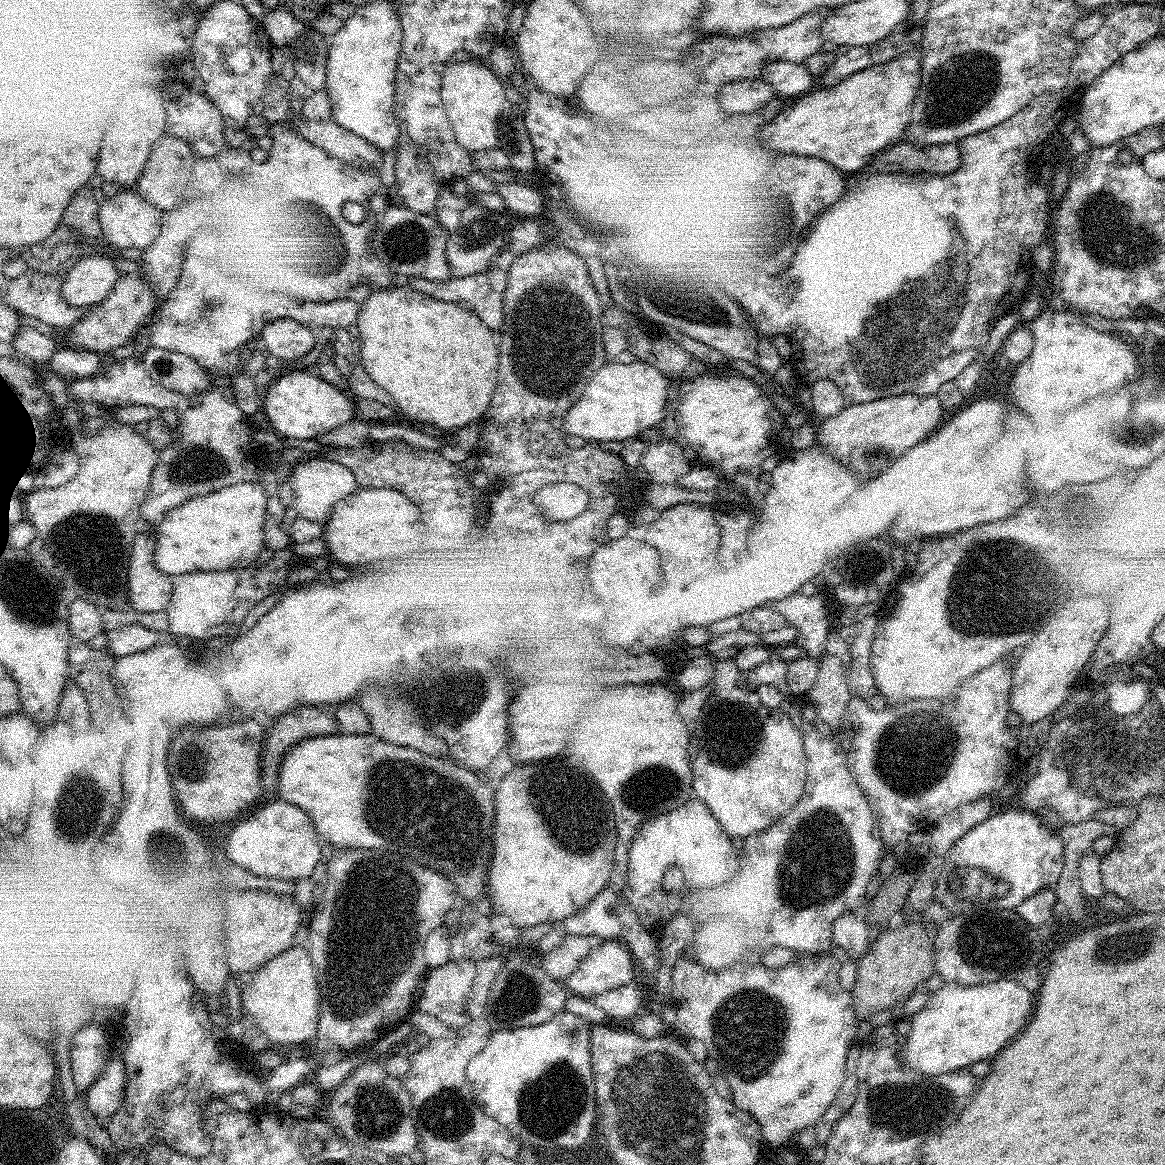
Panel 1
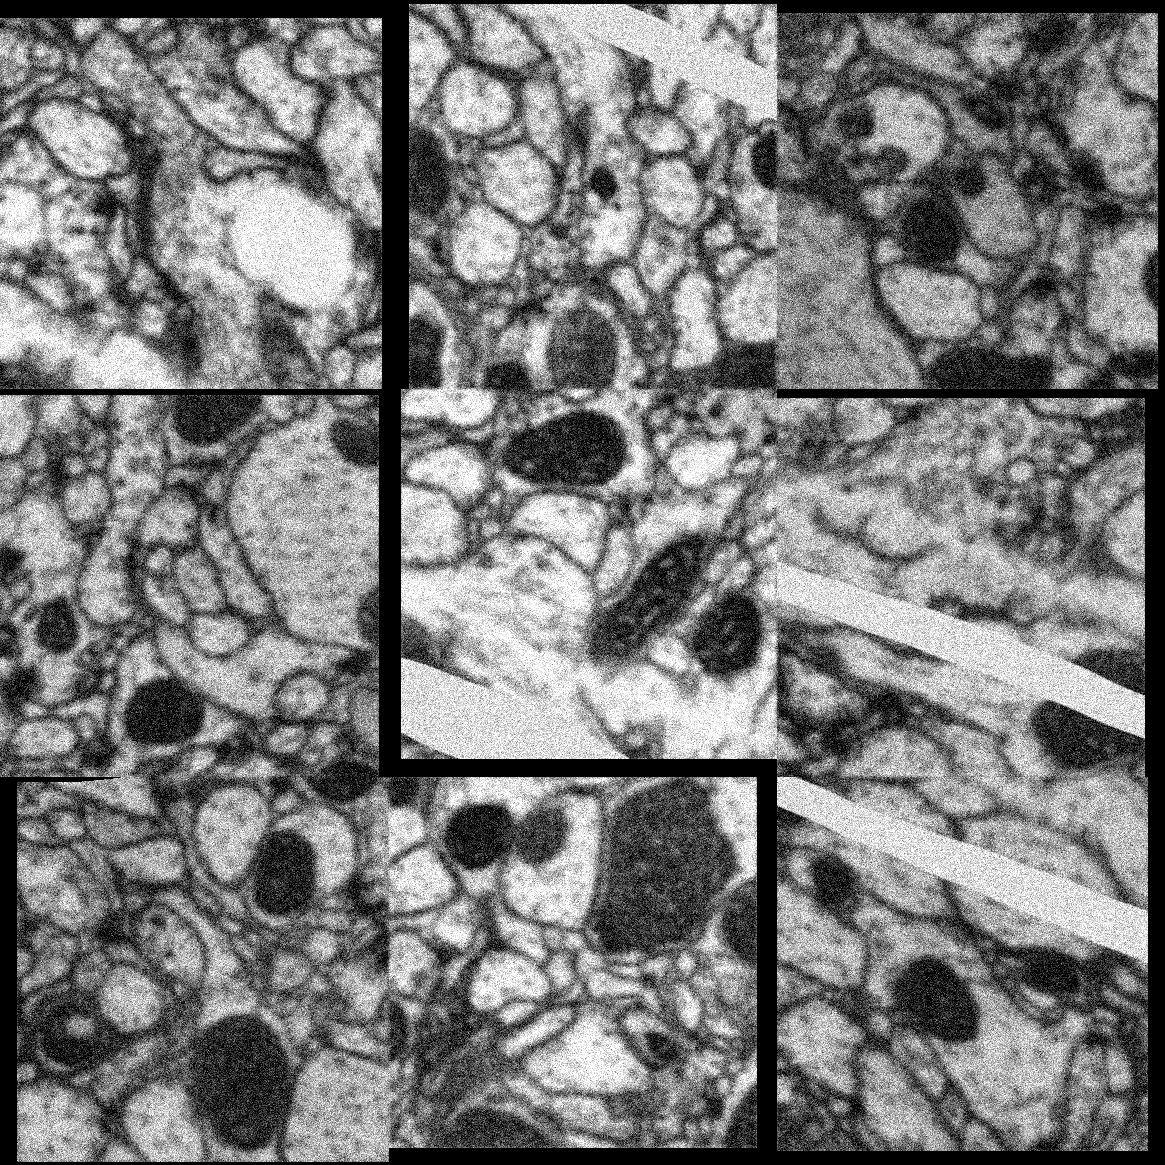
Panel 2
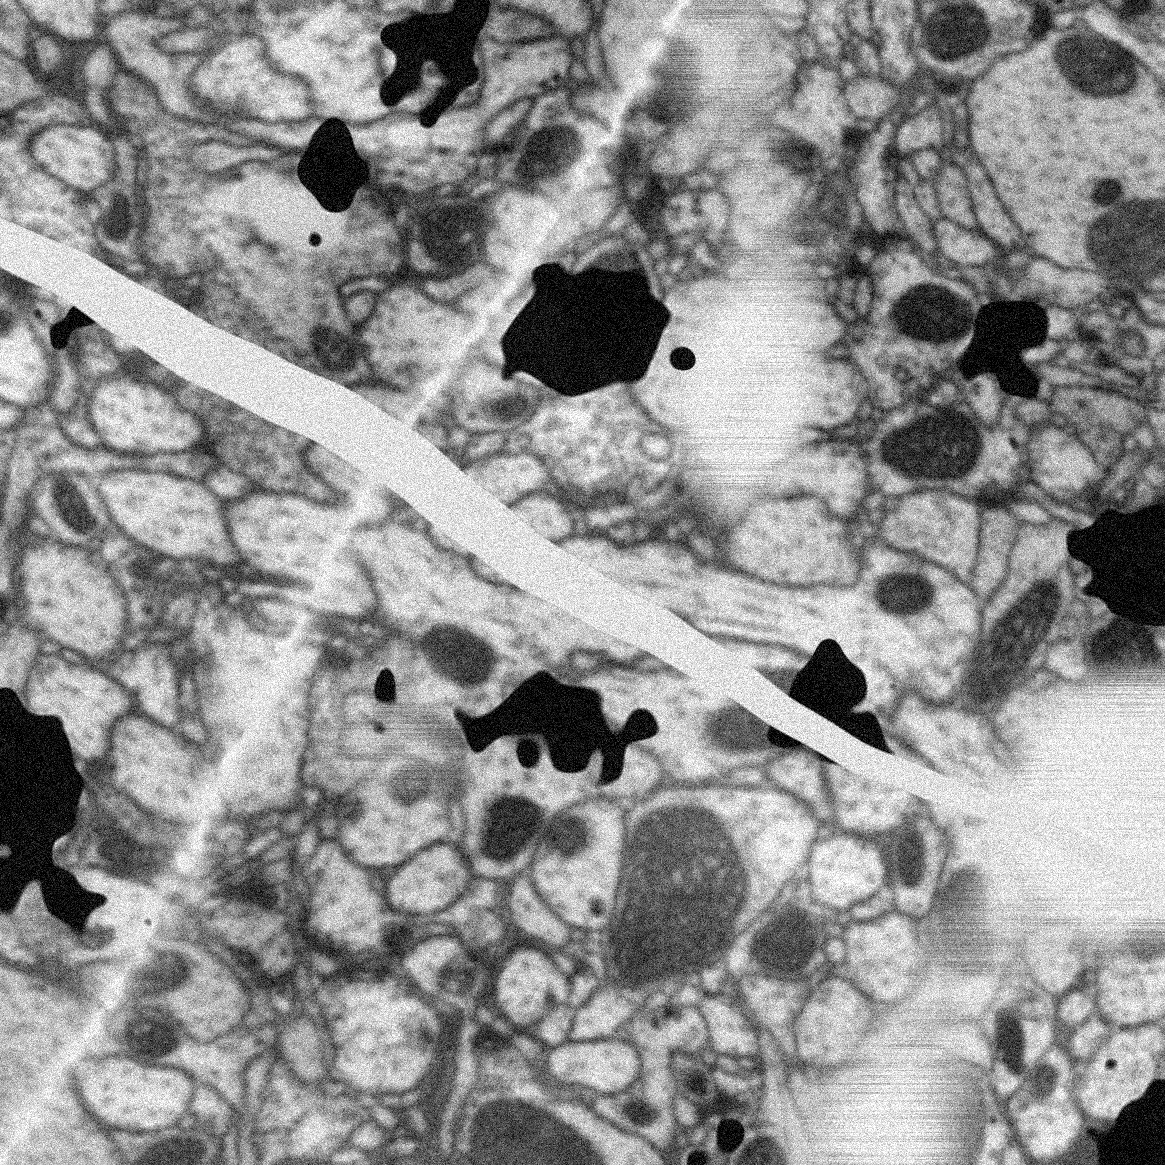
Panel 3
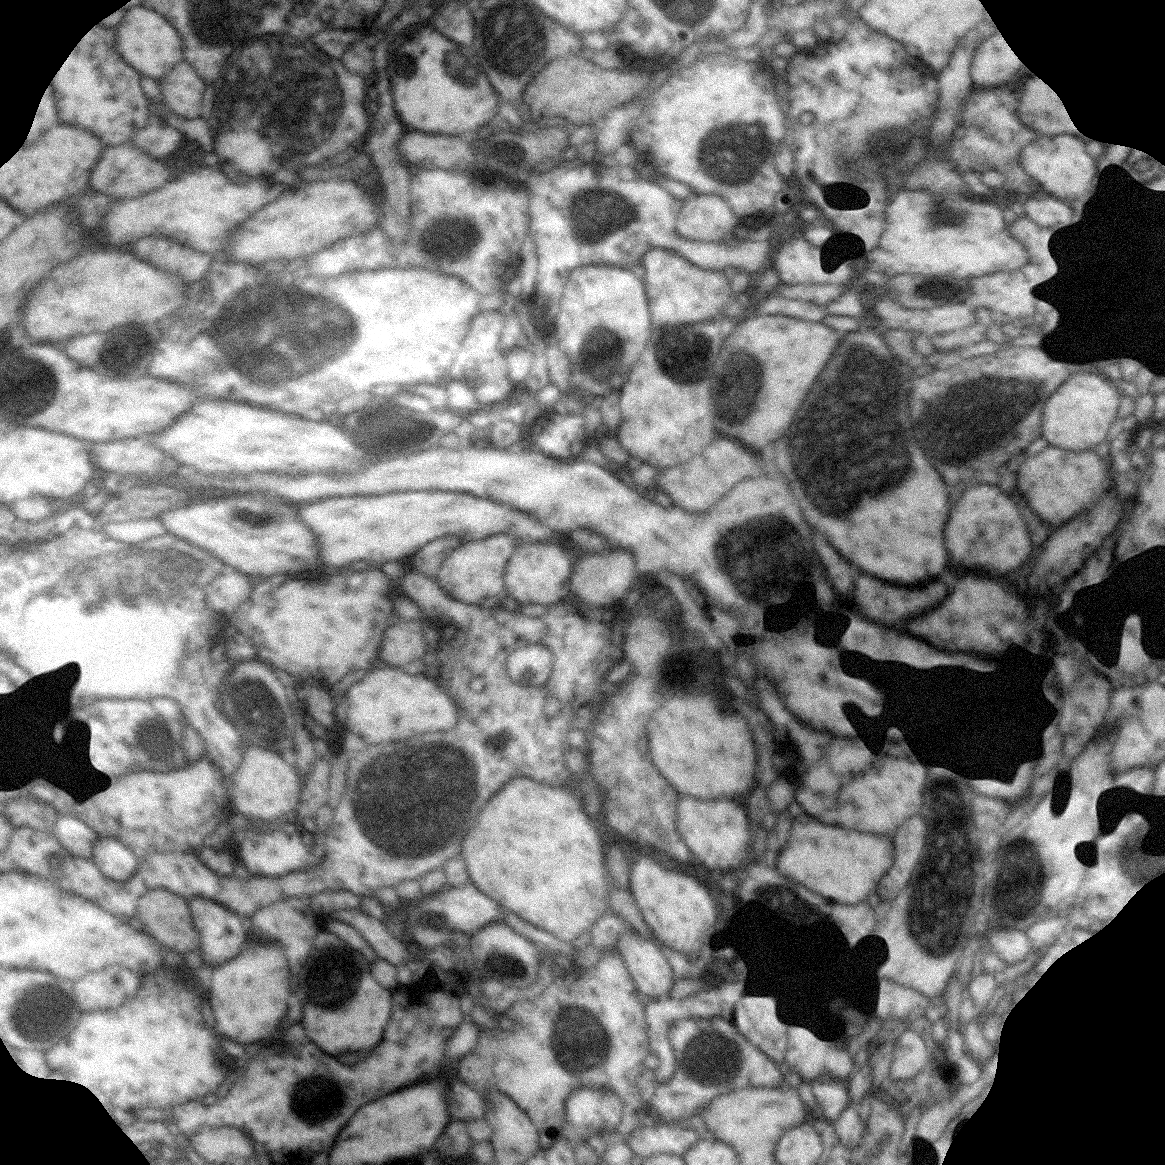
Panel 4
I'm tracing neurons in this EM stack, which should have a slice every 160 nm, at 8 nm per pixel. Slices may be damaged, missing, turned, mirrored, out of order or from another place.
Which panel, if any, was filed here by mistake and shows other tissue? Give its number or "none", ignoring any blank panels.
none

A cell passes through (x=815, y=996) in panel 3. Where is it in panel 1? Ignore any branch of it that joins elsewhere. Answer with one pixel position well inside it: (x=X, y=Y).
(x=283, y=996)

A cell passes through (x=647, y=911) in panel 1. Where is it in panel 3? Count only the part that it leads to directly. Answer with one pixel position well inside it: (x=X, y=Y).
(x=427, y=883)

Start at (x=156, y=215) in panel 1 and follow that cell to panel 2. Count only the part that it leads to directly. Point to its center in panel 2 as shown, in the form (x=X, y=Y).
(x=221, y=634)

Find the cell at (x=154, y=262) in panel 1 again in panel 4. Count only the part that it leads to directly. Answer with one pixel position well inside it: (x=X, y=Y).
(x=666, y=1139)

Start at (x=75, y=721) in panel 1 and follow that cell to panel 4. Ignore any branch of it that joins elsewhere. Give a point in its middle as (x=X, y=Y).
(x=1085, y=695)

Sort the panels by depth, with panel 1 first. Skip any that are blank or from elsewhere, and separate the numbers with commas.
1, 4, 2, 3

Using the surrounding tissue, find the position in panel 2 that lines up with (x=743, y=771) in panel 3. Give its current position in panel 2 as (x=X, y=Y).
(x=1091, y=770)

